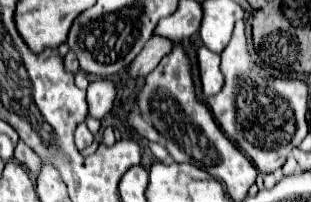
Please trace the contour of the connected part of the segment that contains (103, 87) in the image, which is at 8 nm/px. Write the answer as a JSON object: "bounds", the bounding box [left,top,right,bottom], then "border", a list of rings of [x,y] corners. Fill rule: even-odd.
{"bounds":[88,80,116,118],"border":[[[94,80],[88,86],[88,104],[90,104],[90,116],[102,118],[106,116],[116,100],[116,86],[110,80]]]}

